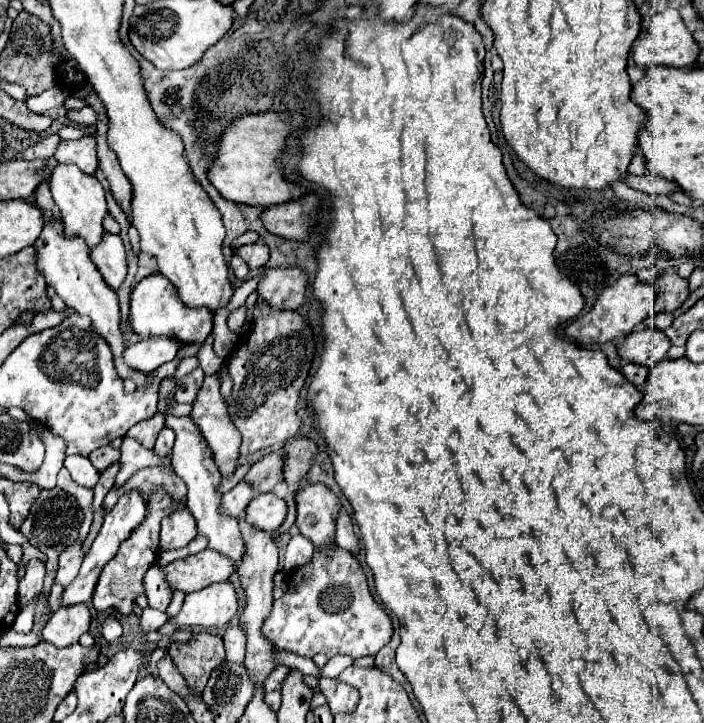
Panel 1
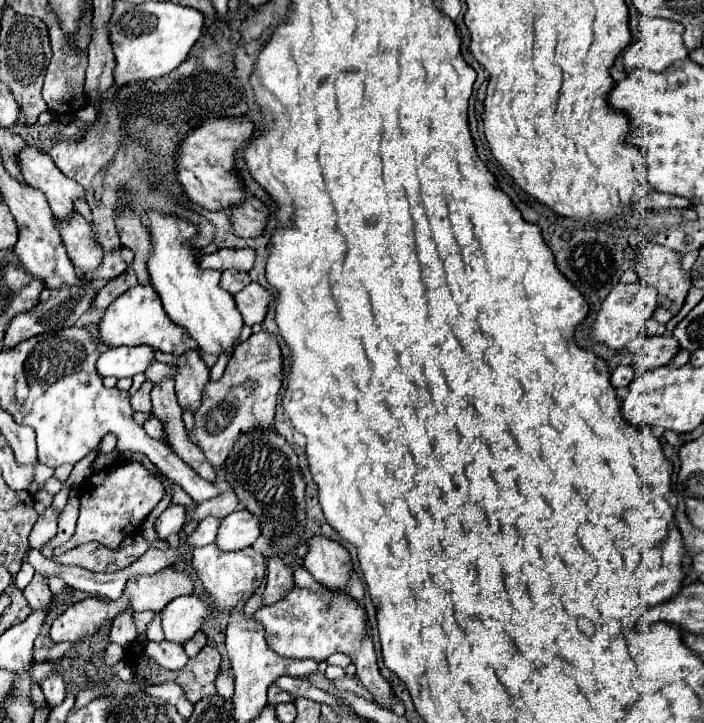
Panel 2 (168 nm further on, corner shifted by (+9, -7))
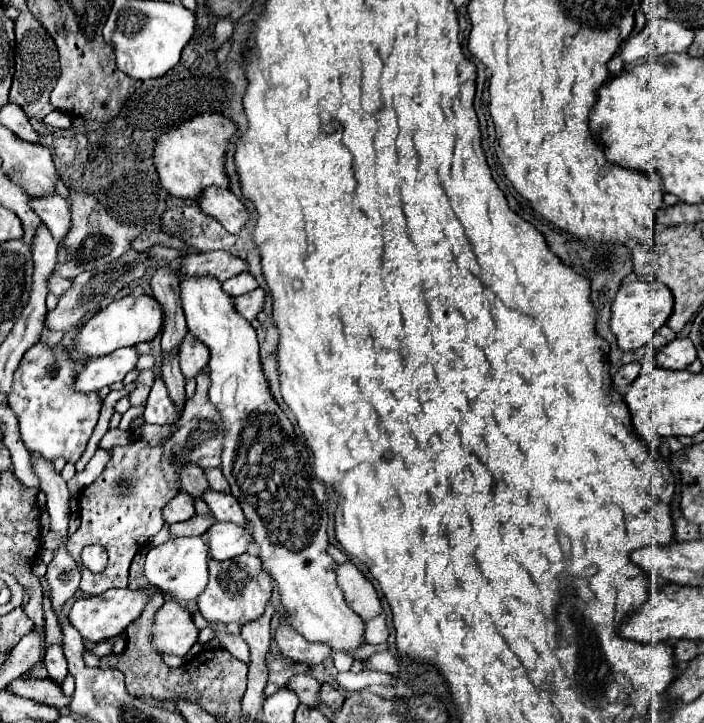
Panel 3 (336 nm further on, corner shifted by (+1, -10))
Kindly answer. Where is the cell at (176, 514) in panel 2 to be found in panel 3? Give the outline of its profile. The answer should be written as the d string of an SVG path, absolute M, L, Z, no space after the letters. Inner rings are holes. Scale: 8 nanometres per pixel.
M179 491L165 507L163 507L163 519L165 523L179 523L179 521L187 521L195 515L195 507L193 507L193 497L189 493Z

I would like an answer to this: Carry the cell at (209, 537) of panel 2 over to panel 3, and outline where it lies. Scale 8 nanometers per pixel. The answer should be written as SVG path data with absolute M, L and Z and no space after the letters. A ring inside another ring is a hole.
M179 537L169 539L163 545L151 549L145 559L145 577L151 585L173 597L179 605L197 601L207 585L207 543L203 537Z

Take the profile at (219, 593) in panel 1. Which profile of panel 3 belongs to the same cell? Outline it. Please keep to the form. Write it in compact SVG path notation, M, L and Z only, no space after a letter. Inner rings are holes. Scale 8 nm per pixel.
M167 601L153 619L151 641L153 647L163 655L187 655L197 641L197 627L189 609L175 601Z

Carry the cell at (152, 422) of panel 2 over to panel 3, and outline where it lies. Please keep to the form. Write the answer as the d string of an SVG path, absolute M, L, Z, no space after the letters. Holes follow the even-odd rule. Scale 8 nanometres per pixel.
M161 375L155 377L155 383L151 387L147 405L145 405L145 423L155 423L155 425L173 425L179 421L183 409L175 405L169 397L169 391L165 387L165 381ZM149 417L149 421L147 421Z

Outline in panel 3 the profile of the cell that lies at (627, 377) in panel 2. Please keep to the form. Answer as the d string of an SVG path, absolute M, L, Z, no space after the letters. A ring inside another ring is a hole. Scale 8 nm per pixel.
M627 363L613 375L613 385L615 387L627 387L635 381L637 375L639 375L639 363Z

